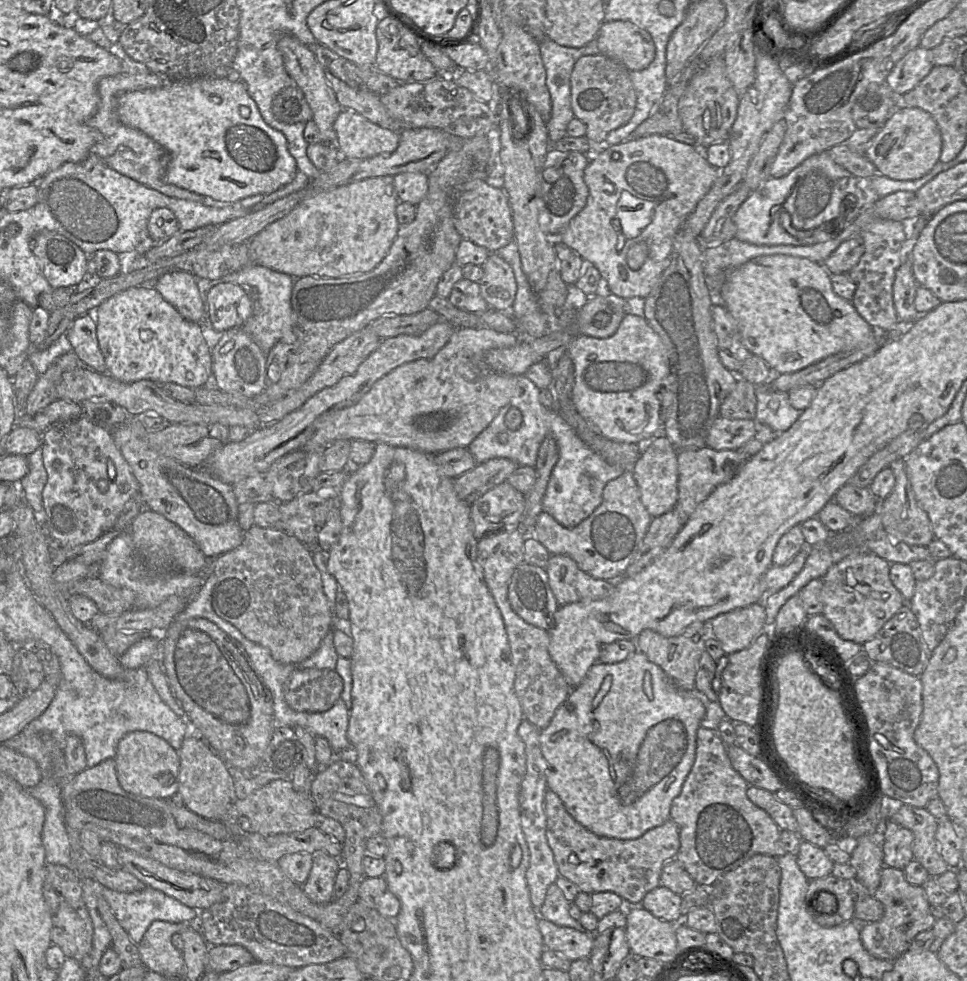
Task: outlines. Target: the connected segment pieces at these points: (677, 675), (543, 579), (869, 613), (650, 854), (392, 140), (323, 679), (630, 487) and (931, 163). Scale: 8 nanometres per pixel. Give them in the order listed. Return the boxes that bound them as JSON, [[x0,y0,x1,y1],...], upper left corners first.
[[635,622,714,690],[508,561,560,632],[822,549,906,645],[544,789,680,904],[334,109,400,159],[284,666,343,712],[533,469,652,581],[865,98,942,181]]

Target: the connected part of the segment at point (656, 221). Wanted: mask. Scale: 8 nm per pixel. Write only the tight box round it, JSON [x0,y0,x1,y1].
[555,134,720,301]

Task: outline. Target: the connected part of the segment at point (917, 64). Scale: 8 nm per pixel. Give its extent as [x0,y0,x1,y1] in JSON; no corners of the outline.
[885,46,933,96]

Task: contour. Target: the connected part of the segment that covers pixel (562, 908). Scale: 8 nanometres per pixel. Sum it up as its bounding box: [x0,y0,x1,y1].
[538,883,585,932]

